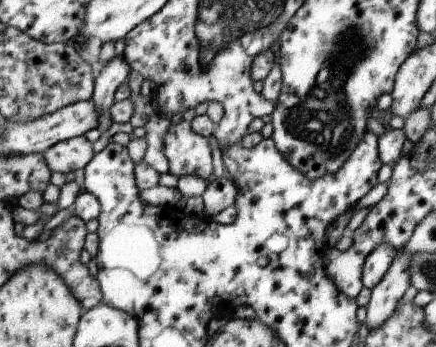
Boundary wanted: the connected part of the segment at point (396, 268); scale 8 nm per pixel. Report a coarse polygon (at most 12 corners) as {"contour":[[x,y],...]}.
{"contour":[[397,254],[371,289],[365,326],[377,330],[410,286],[411,254]]}

